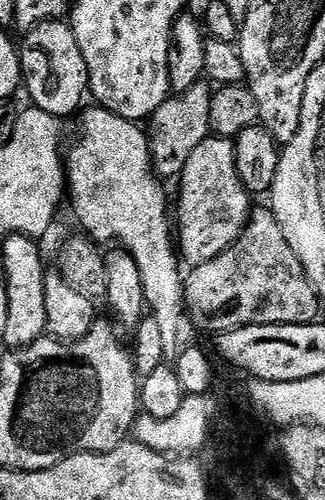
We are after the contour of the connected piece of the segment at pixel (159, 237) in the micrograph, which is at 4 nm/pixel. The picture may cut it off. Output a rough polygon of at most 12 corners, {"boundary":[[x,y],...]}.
{"boundary":[[86,108],[66,156],[91,241],[138,264],[174,362],[195,345],[147,133]]}

